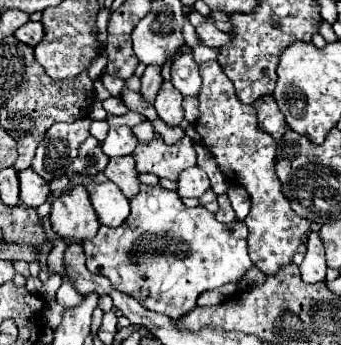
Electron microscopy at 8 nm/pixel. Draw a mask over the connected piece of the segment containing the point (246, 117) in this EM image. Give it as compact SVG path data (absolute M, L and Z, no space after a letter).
M217 61L201 63L203 87L199 91L199 119L195 123L203 145L213 153L221 173L229 181L243 185L251 197L251 213L245 217L249 227L249 255L257 269L265 275L273 275L279 267L291 263L293 253L301 243L301 235L309 231L309 221L291 211L289 201L281 195L281 183L275 173L275 139L265 135L257 123L257 111L253 105L245 105L237 99L233 83L221 71Z

